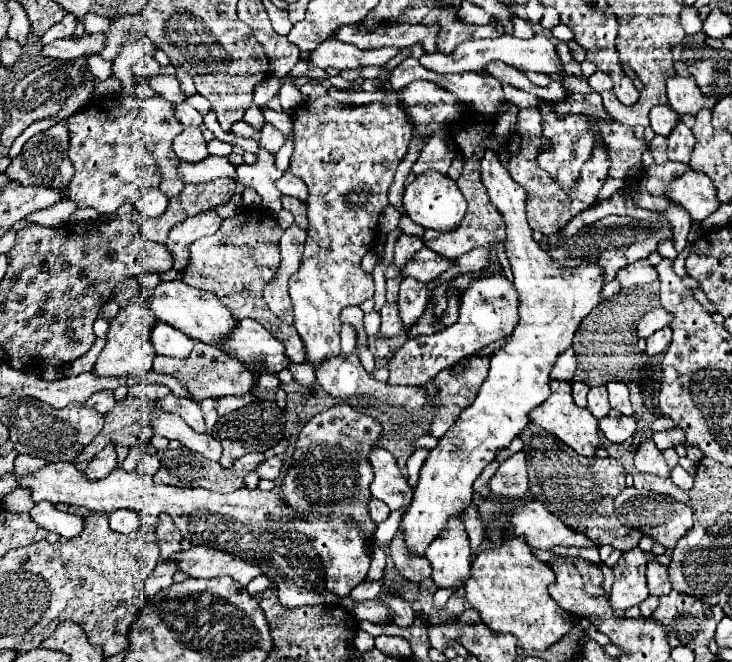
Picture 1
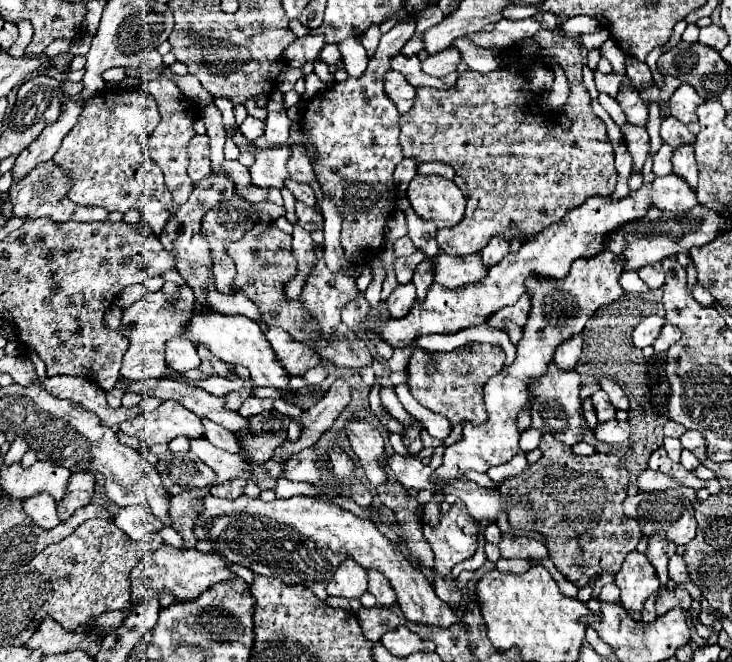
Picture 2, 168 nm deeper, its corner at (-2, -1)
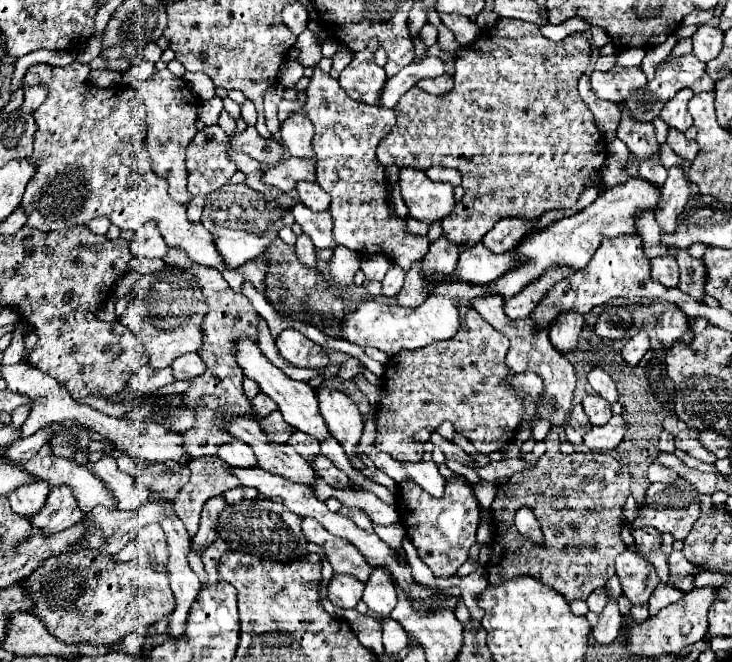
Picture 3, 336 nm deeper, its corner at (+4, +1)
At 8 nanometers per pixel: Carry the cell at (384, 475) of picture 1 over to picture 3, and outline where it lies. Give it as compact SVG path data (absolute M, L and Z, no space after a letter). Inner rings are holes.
M320 386L316 396L318 396L320 414L324 416L330 434L336 436L336 440L342 444L352 466L358 470L364 470L364 462L356 454L358 442L364 432L364 420L360 410L344 392L334 388Z

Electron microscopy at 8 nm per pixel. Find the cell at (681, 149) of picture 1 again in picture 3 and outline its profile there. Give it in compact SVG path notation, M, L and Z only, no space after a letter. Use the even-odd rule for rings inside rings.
M682 166L668 168L668 180L662 186L664 200L660 200L656 214L656 222L664 232L672 232L676 226L676 216L684 210L690 200L690 182Z

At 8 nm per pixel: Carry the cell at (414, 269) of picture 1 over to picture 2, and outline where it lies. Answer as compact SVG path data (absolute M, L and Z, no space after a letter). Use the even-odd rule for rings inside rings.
M440 252L434 258L434 274L436 282L444 288L460 288L466 284L474 284L486 276L488 268L482 264L480 254L468 256L450 256Z

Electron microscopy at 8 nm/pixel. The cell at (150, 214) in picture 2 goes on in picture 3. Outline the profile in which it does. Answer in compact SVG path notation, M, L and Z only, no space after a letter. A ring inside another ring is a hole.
M146 222L132 240L132 254L146 258L162 258L166 254L166 242L156 222Z

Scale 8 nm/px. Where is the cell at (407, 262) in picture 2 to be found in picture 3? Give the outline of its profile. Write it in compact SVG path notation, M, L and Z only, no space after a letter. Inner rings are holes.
M392 262L390 270L386 272L386 278L382 280L382 294L384 296L396 296L400 292L400 286L404 284L404 276L406 276L406 272L398 264Z

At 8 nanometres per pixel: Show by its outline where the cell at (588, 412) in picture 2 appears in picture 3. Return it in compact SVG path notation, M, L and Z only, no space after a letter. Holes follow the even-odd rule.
M576 404L570 412L570 420L566 424L566 440L572 444L582 444L582 436L590 430L588 416L582 410L582 404Z

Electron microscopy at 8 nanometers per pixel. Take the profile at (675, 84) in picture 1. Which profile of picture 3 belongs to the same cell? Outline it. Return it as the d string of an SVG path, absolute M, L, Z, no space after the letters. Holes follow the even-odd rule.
M684 88L684 90L680 90L672 100L668 100L666 104L664 104L664 108L662 108L662 112L660 112L660 118L668 124L668 126L672 126L672 128L676 128L676 130L686 130L686 128L690 128L692 126L692 116L690 116L690 112L688 112L688 100L694 96L694 92L692 90L688 90L688 88Z

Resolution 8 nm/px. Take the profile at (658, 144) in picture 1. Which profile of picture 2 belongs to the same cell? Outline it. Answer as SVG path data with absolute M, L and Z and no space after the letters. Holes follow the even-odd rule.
M662 144L662 148L654 154L654 166L652 172L656 176L666 176L672 172L672 164L670 164L670 156L672 156L674 148L670 148L668 144Z

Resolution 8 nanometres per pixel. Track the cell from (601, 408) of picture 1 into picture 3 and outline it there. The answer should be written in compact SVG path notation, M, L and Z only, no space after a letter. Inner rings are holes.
M598 394L586 396L582 406L584 406L584 412L586 412L586 416L588 416L592 426L602 426L602 424L606 424L612 418L610 404L604 398L600 398Z

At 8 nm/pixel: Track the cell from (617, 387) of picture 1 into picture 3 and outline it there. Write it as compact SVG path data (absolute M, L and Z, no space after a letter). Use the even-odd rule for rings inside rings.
M594 368L594 370L588 374L588 382L590 382L590 386L592 386L602 398L606 398L610 404L618 402L616 384L614 384L614 380L612 380L602 368Z

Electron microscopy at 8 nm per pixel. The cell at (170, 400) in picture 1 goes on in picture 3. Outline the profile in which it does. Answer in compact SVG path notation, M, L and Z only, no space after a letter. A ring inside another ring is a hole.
M234 438L232 442L218 444L216 456L222 458L230 466L256 466L256 456L248 444Z

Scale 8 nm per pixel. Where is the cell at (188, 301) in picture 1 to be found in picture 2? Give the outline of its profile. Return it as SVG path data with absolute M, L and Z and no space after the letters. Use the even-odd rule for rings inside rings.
M198 306L194 316L192 316L192 320L190 320L190 324L184 328L182 338L190 340L196 346L200 346L200 344L208 346L210 352L216 354L224 362L240 364L240 366L248 368L250 378L256 382L256 386L268 386L268 388L282 390L282 392L286 392L282 396L282 400L286 400L290 404L298 404L296 394L288 386L290 374L286 372L286 368L282 368L278 356L274 356L274 350L270 348L266 336L262 334L260 326L254 320L248 320L246 316L228 316L228 314L204 310L204 308Z

